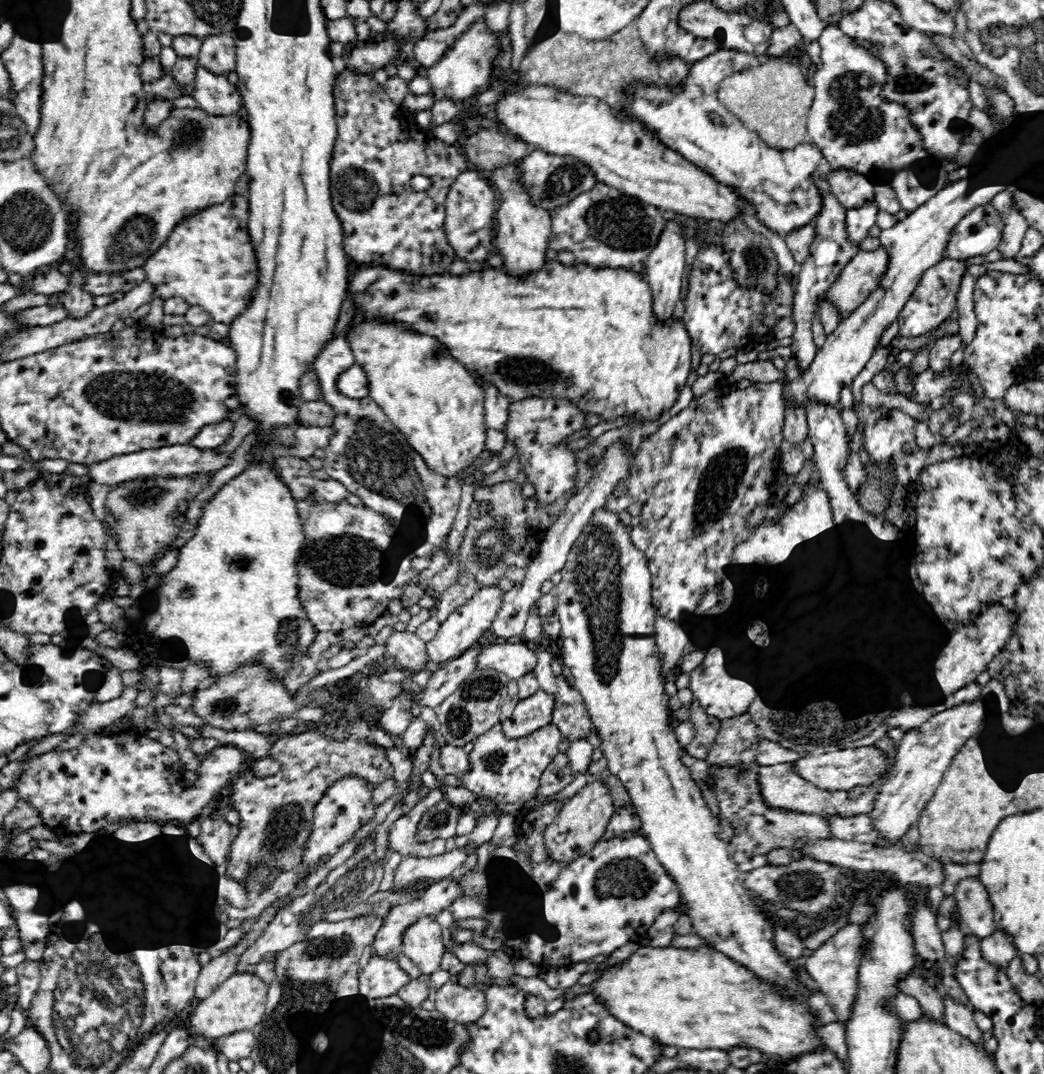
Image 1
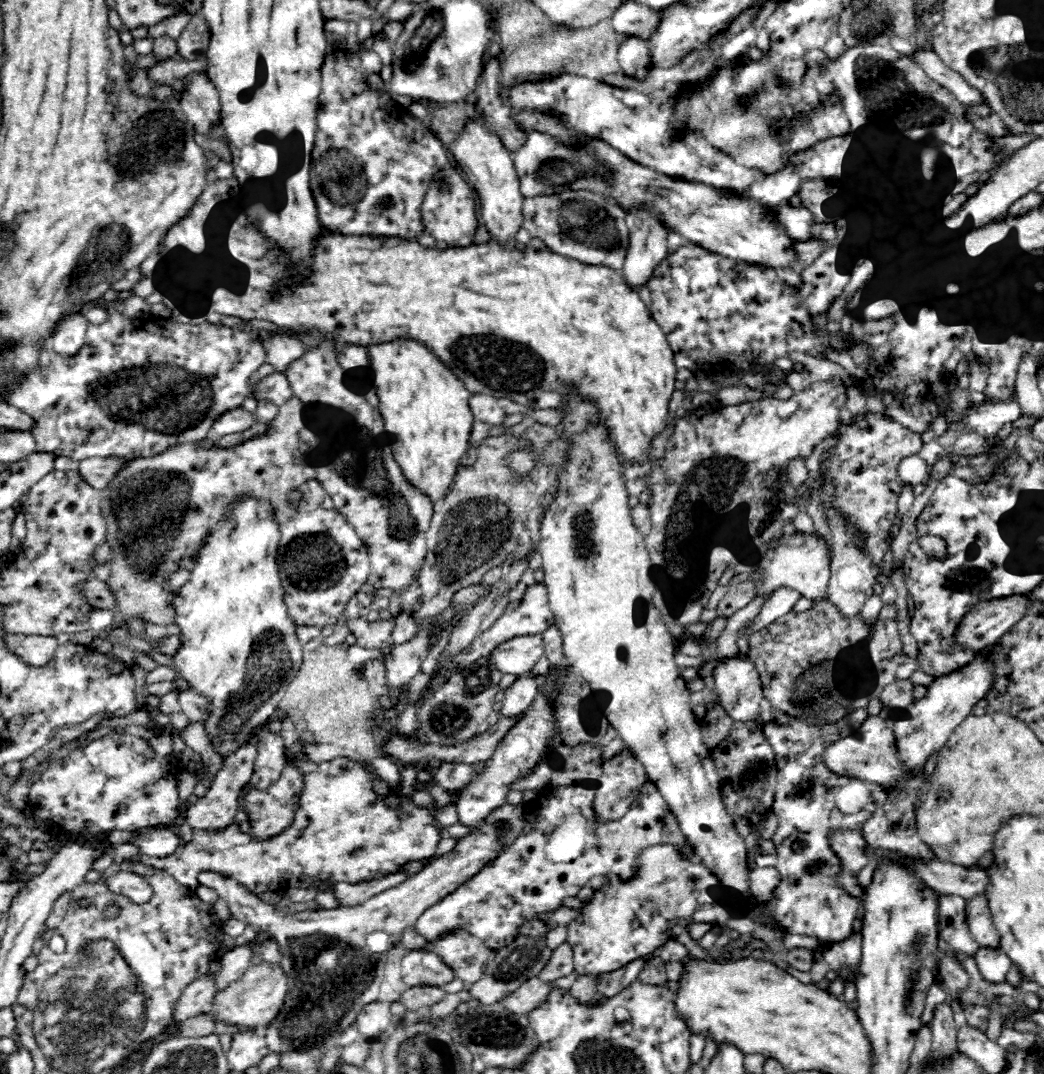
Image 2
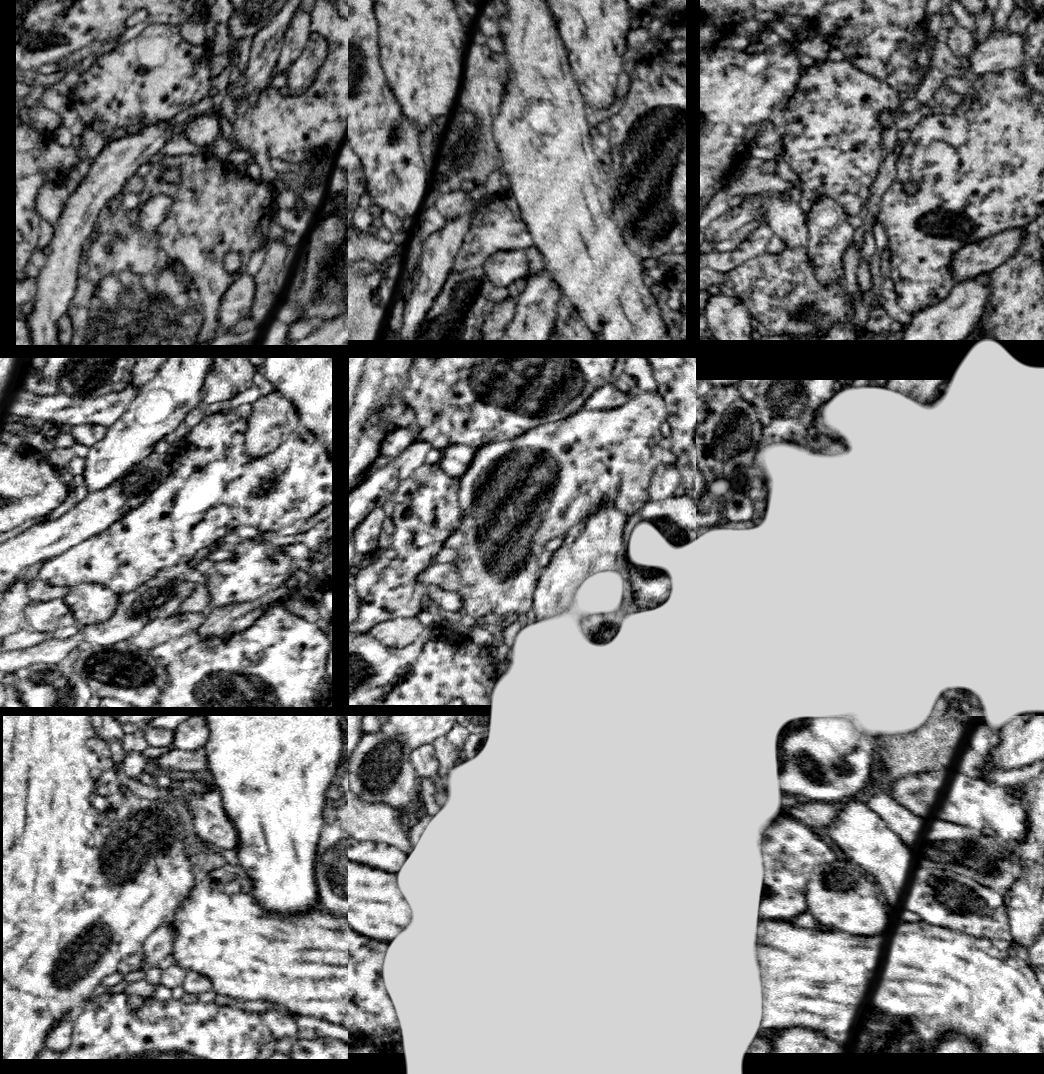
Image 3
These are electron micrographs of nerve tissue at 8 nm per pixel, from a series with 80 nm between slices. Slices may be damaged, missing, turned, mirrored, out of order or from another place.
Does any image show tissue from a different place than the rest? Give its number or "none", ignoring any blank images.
none

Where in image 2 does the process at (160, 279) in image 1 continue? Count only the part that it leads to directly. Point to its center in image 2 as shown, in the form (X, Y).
(514, 322)

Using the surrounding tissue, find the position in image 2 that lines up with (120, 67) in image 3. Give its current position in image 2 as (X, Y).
(77, 773)

